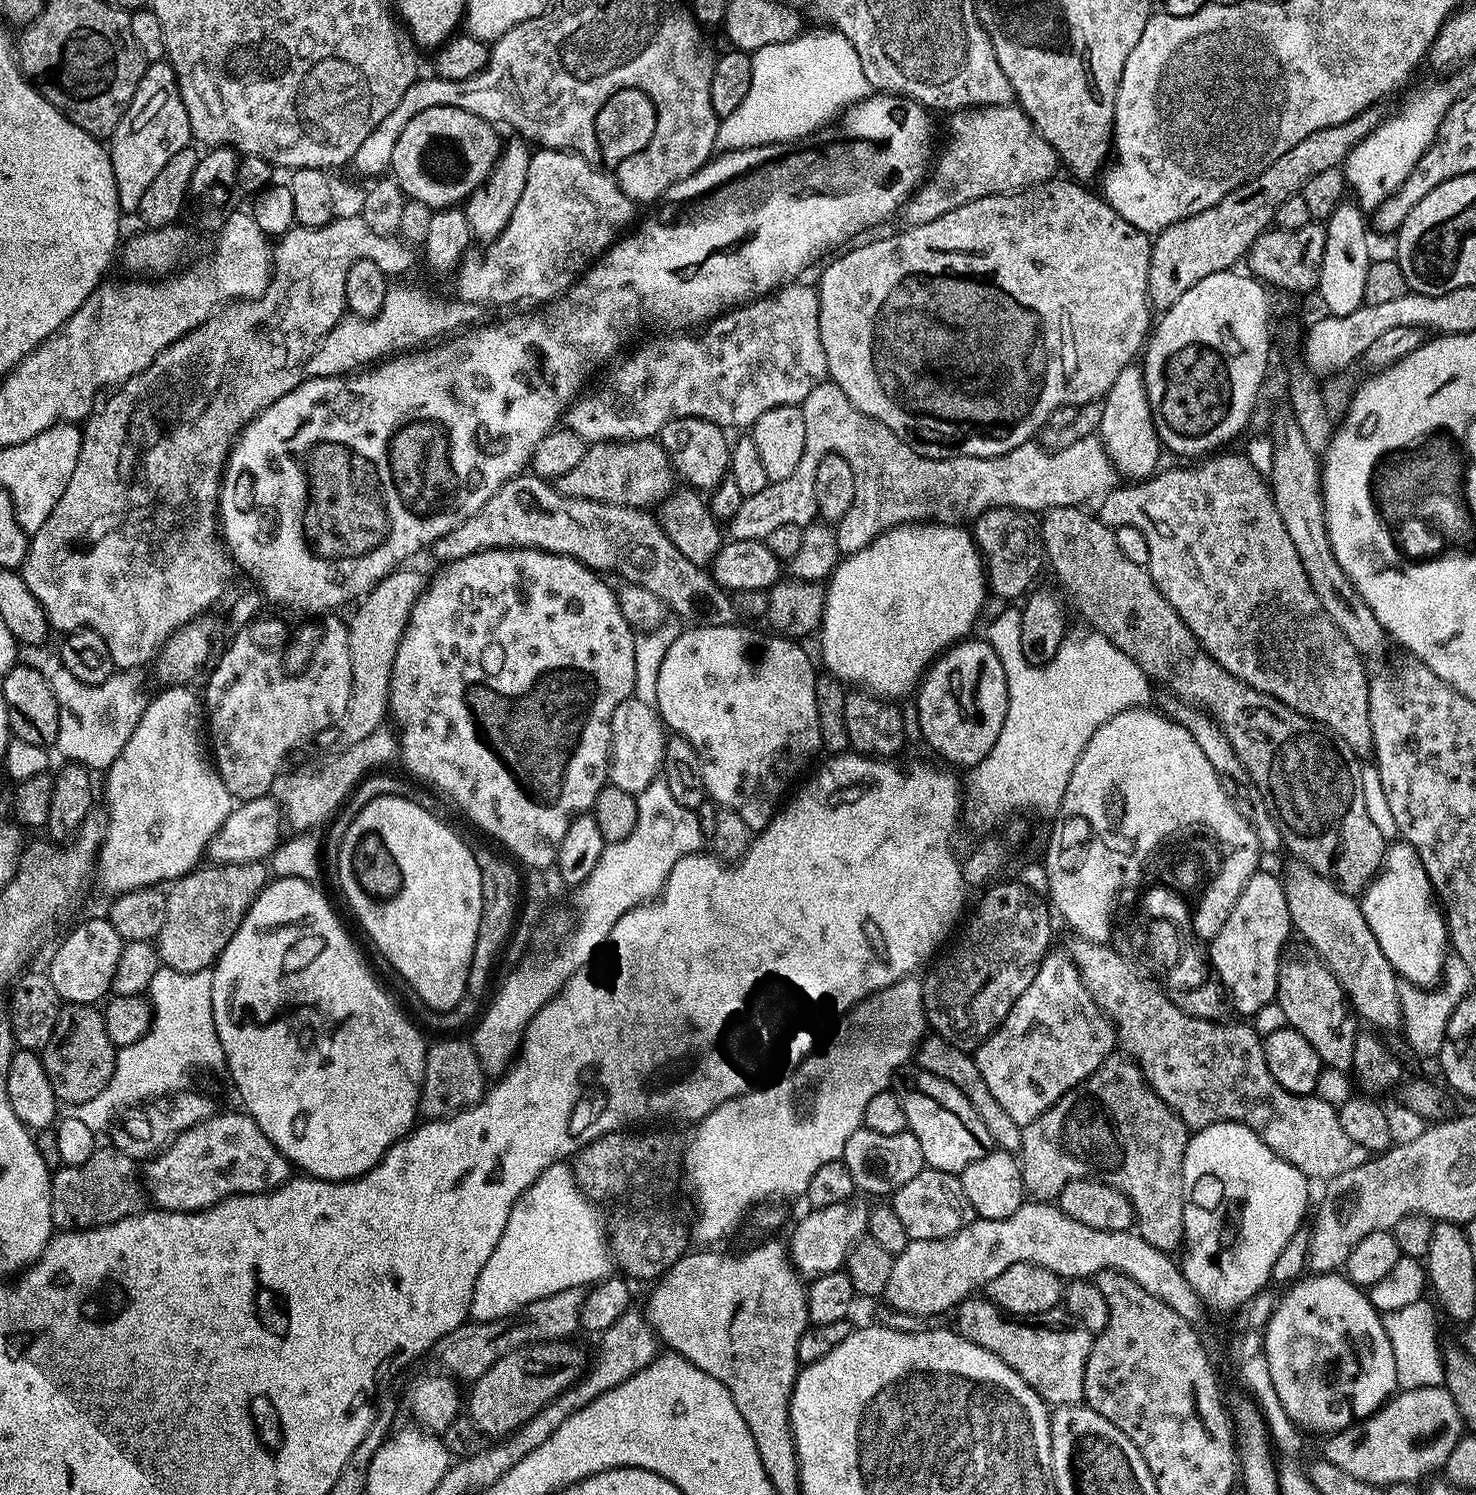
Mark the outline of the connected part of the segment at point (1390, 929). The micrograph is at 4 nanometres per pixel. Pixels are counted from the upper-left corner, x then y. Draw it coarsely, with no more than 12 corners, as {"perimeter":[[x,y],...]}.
{"perimeter":[[1414,846],[1386,852],[1360,908],[1397,977],[1432,986],[1446,916]]}

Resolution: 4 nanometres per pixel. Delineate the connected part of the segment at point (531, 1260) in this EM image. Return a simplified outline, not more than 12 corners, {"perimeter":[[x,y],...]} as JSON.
{"perimeter":[[567,1163],[511,1208],[471,1319],[610,1272],[606,1222]]}

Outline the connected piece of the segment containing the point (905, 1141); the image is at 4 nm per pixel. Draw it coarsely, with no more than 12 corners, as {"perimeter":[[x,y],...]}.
{"perimeter":[[862,1126],[842,1159],[856,1192],[891,1197],[926,1167],[918,1138]]}

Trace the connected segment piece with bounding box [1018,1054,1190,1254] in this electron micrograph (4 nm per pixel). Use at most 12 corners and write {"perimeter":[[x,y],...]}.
{"perimeter":[[1105,1058],[1023,1125],[1024,1187],[1114,1186],[1135,1231],[1184,1242],[1190,1129]]}

